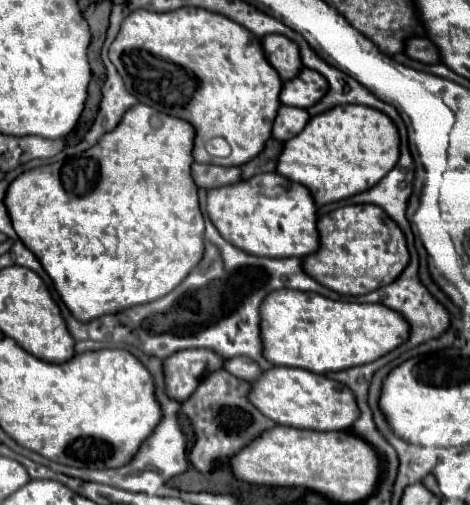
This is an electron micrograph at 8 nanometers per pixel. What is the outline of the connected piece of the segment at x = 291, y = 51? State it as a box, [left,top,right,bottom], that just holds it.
[260,35,302,81]

